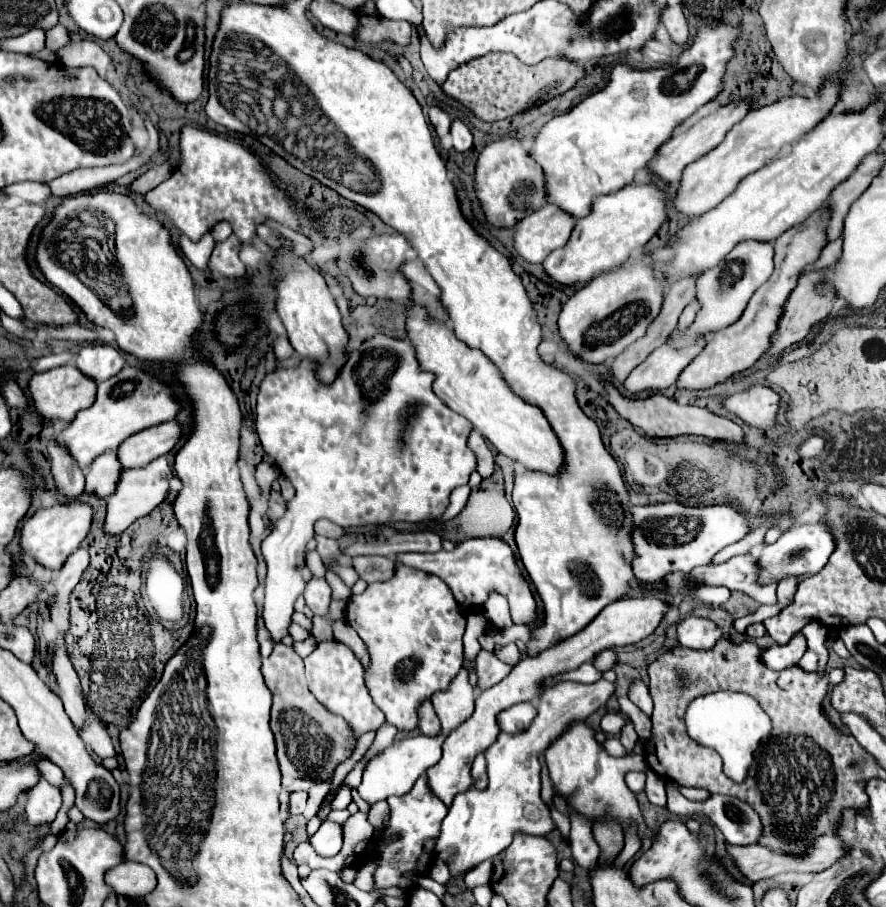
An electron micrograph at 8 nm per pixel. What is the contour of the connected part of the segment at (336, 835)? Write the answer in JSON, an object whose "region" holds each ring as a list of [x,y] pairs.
{"region":[[[323,822],[321,828],[313,834],[313,838],[309,842],[315,848],[315,852],[323,858],[331,858],[331,856],[339,854],[339,850],[341,850],[341,824]]]}

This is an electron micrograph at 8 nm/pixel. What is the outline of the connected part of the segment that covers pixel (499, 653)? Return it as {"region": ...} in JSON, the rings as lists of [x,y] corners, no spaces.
{"region":[[[510,643],[500,648],[500,650],[494,650],[493,653],[502,662],[515,666],[521,659],[519,649],[515,643]]]}

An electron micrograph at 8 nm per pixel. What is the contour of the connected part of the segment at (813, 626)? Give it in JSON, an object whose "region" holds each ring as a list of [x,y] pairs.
{"region":[[[813,621],[807,624],[802,630],[807,642],[808,649],[813,649],[819,657],[817,672],[822,675],[828,661],[828,650],[824,643],[828,636],[829,629],[822,623]]]}

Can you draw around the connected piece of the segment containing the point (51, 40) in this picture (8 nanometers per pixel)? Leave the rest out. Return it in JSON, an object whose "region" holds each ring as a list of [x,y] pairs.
{"region":[[[61,24],[53,26],[51,30],[45,32],[47,40],[45,40],[45,48],[47,50],[53,50],[53,52],[59,52],[61,48],[65,48],[67,44],[71,44],[71,38],[69,38],[69,30]]]}

